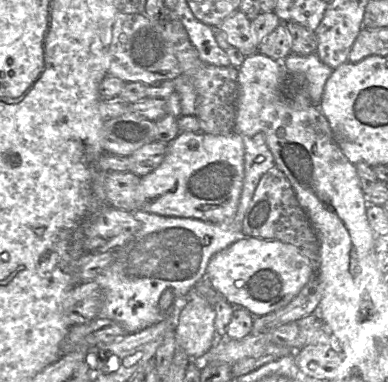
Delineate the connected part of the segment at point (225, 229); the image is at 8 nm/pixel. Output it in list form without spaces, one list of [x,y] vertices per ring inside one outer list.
[[[262,133],[253,137],[243,137],[243,141],[245,147],[245,184],[234,218],[224,223],[215,224],[193,218],[168,217],[144,211],[134,212],[135,219],[140,222],[140,229],[128,243],[115,251],[109,251],[114,252],[114,260],[94,279],[103,291],[103,304],[97,318],[116,321],[129,334],[151,328],[165,319],[165,314],[159,309],[159,299],[165,290],[171,288],[176,297],[173,307],[180,309],[177,319],[179,321],[180,313],[187,304],[186,295],[198,281],[204,278],[210,259],[216,253],[245,238],[243,233],[244,219],[254,200],[260,181],[270,170],[276,167],[274,156],[265,143]]]

